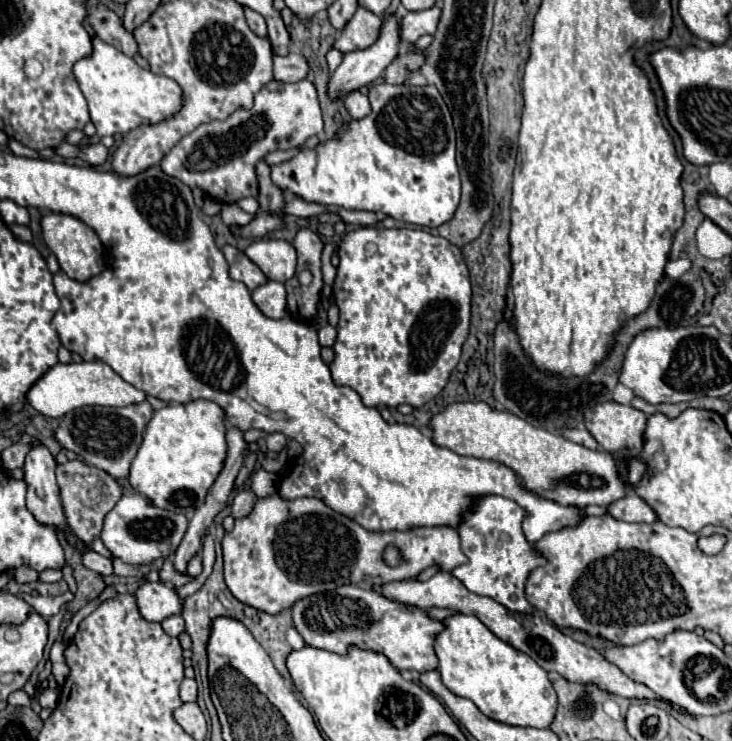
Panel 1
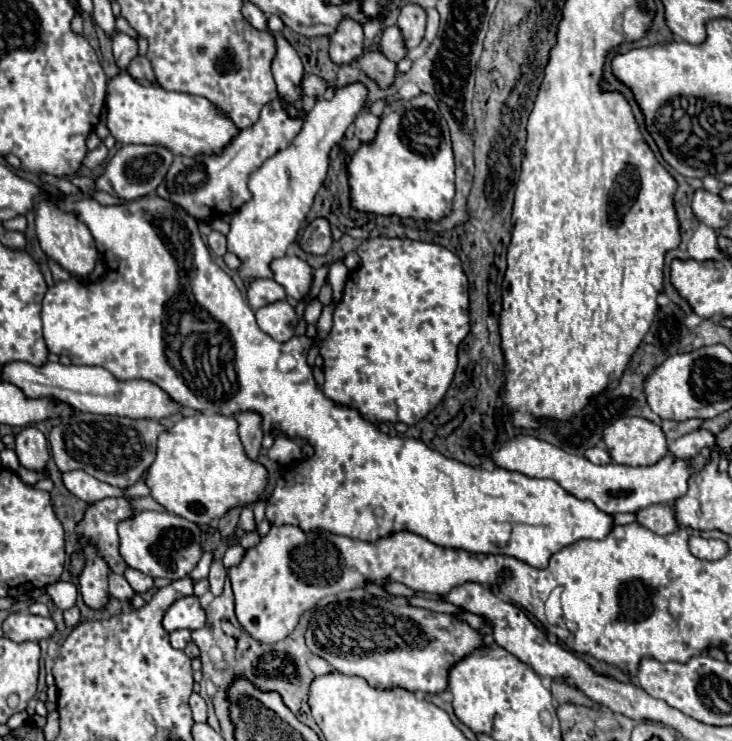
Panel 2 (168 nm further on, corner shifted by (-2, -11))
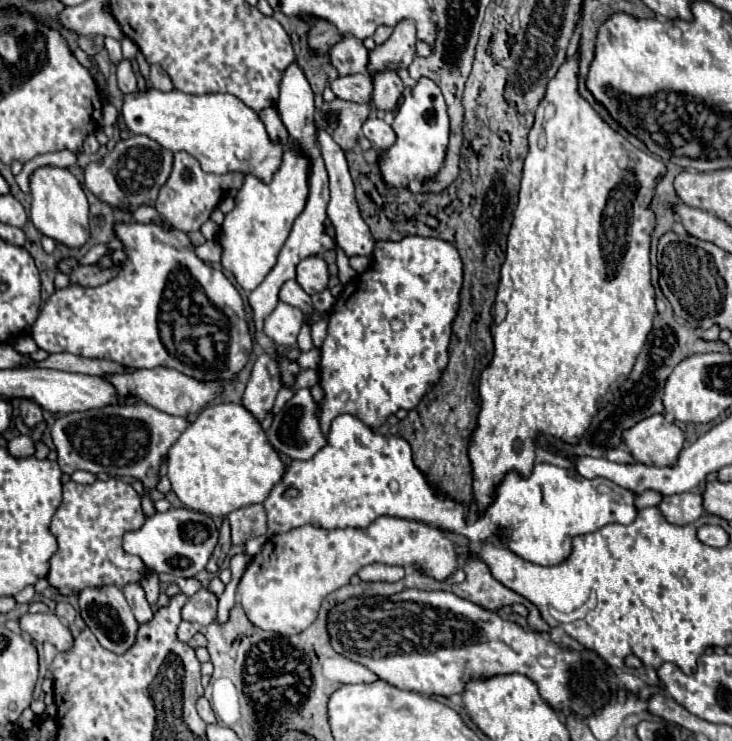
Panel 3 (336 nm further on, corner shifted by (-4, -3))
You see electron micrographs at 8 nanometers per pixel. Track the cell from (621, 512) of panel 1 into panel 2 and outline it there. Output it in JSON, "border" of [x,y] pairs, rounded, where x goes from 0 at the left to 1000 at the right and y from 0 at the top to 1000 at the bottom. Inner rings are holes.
{"border":[[[891,682],[869,690],[869,706],[899,722],[913,722],[926,711],[915,682]]]}

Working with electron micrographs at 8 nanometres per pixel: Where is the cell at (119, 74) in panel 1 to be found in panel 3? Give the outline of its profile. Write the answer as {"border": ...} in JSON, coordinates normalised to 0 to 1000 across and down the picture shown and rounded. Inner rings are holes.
{"border":[[[213,120],[205,123],[189,123],[186,128],[169,131],[167,144],[167,161],[175,171],[175,177],[199,182],[210,190],[216,190],[224,201],[232,204],[257,204],[262,212],[268,212],[281,233],[333,233],[347,236],[358,247],[369,247],[374,233],[380,231],[385,220],[385,206],[391,201],[391,193],[372,190],[361,174],[361,166],[355,163],[352,152],[336,144],[325,131],[309,128],[309,126],[284,126],[284,128],[254,128],[249,123],[232,123],[221,126]]]}

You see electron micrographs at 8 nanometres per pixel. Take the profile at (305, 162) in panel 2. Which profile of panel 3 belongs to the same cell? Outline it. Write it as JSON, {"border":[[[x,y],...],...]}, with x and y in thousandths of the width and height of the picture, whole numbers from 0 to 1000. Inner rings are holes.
{"border":[[[393,196],[385,223],[374,242],[363,250],[344,236],[336,236],[325,263],[320,266],[320,282],[309,287],[301,304],[298,328],[303,333],[303,360],[311,363],[333,393],[344,393],[374,360],[388,325],[396,317],[402,296],[413,287],[421,263],[421,231],[423,217],[410,209],[402,196]]]}

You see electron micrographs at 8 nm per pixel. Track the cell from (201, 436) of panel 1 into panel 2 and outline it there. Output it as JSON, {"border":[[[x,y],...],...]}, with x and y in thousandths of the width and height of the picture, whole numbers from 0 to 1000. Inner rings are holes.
{"border":[[[270,557],[219,584],[213,619],[199,638],[199,655],[205,657],[205,671],[230,692],[268,709],[284,709],[317,684],[352,676],[363,657],[363,633],[333,614],[320,563]]]}

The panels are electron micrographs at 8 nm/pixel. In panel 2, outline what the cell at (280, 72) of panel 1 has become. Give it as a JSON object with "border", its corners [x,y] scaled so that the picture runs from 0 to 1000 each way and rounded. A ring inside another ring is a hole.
{"border":[[[415,101],[413,112],[410,112],[410,120],[413,120],[415,128],[440,131],[443,123],[445,123],[445,109],[440,109],[440,107],[432,104],[432,101]]]}

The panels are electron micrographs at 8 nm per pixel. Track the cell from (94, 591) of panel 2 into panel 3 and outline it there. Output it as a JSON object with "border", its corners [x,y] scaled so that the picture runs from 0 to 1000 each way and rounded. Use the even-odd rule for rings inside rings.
{"border":[[[139,792],[139,795],[117,795],[109,798],[109,808],[107,808],[107,827],[115,838],[115,843],[128,854],[128,860],[134,862],[134,868],[158,881],[167,884],[172,881],[183,868],[186,868],[186,852],[189,852],[189,838],[183,835],[167,798],[161,792]]]}

